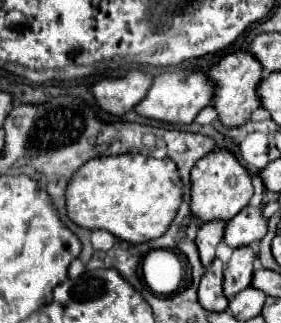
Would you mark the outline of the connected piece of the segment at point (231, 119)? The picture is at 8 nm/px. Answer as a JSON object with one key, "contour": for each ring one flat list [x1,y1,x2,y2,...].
{"contour":[[239,50,239,52,231,52,231,54,223,56,221,62,211,68,209,78,213,82,217,82,213,106,217,108,219,120,225,126,245,124,251,118,251,114,261,106,261,100,257,96,257,88,263,80,263,66,259,64,259,60,255,60,255,56,251,56,251,52]]}

